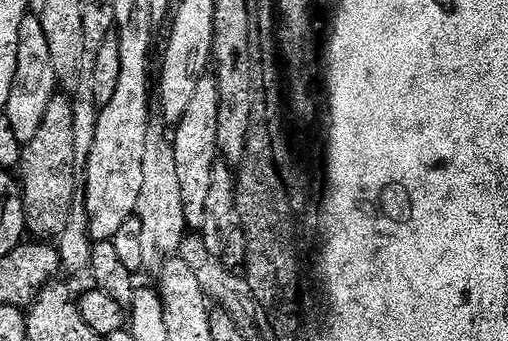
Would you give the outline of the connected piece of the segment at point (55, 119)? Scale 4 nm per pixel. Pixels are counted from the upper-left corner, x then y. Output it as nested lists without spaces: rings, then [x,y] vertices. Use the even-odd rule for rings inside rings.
[[[58,94],[51,98],[47,114],[43,114],[39,134],[35,134],[35,138],[31,138],[31,142],[22,147],[19,183],[28,235],[41,242],[49,242],[60,236],[61,231],[67,226],[75,195],[79,190],[73,102],[68,95],[65,97],[64,94]]]

